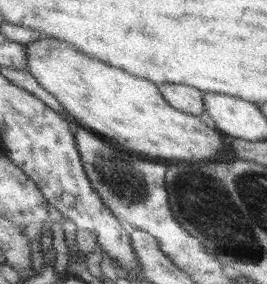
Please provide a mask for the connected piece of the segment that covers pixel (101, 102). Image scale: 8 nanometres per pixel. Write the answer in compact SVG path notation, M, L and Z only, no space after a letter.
M44 37L29 44L29 70L65 104L82 125L110 137L140 156L160 160L218 161L230 156L230 138L210 128L202 118L174 108L152 80L126 72L57 38Z

